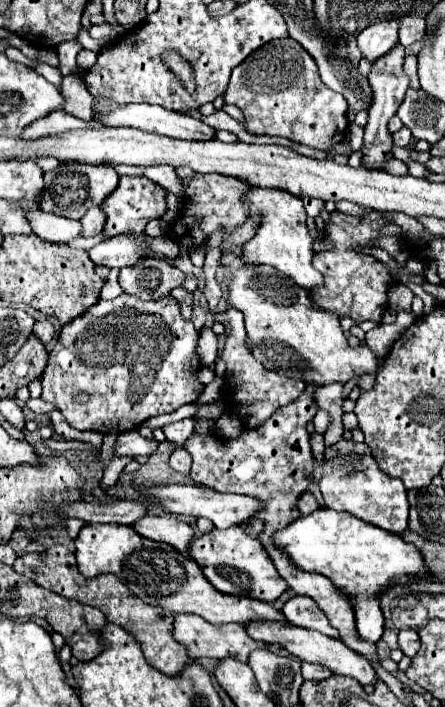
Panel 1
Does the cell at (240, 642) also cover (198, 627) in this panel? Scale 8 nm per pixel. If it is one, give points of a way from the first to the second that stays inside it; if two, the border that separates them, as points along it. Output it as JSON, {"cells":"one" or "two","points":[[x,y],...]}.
{"cells":"one","points":[[219,636]]}

